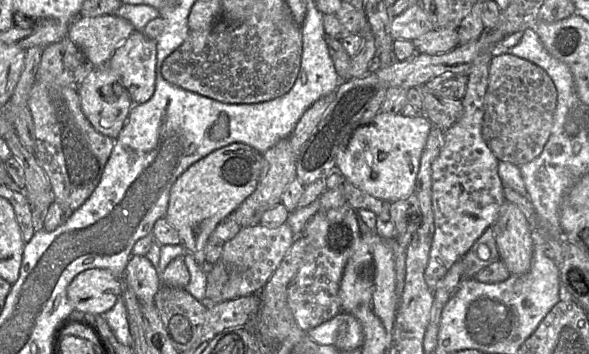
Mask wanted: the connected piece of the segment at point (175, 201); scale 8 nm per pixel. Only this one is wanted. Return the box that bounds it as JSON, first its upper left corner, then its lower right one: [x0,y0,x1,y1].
[165,143,262,272]

